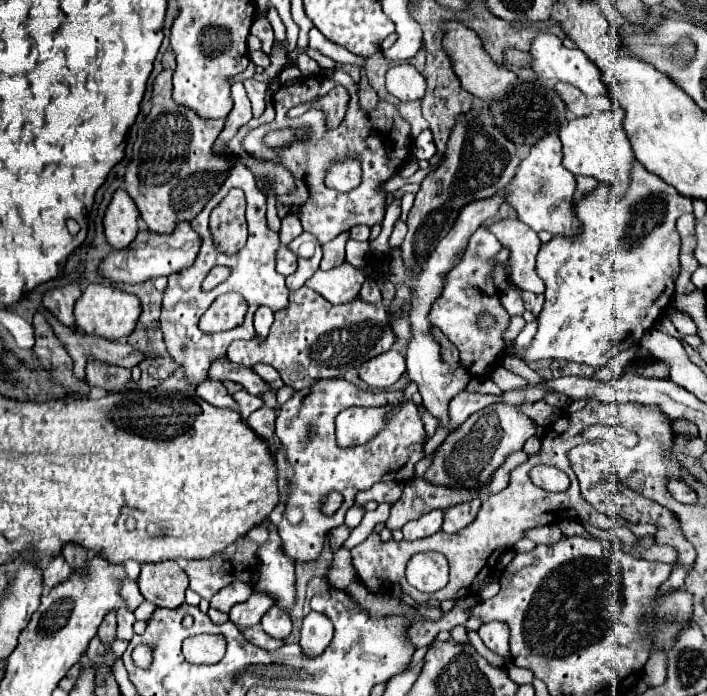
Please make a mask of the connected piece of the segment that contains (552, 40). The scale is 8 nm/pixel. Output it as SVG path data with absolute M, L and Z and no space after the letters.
M539 33L529 49L531 55L531 69L537 73L541 81L565 81L575 87L579 87L585 95L609 95L609 85L601 79L599 67L587 59L587 55L581 49L569 49L563 45L563 41L553 33Z

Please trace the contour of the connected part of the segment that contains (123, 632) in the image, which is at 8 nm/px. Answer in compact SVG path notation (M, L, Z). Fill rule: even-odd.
M123 603L117 609L117 637L119 639L127 639L129 641L129 637L133 637L133 621L135 621L133 613Z

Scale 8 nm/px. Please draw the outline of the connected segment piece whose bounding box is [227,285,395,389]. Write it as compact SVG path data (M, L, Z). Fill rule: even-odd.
M303 285L289 293L289 307L275 313L269 335L261 343L257 337L233 341L227 351L227 359L243 367L269 363L281 373L285 385L305 389L317 381L309 373L311 365L321 369L321 379L341 377L351 367L359 367L367 359L389 351L393 343L395 335L389 327L387 307L383 303L369 305L361 299L355 299L345 305L331 305L327 299L321 299L317 291Z

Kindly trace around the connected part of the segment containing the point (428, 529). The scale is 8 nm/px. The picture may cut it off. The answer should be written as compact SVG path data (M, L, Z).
M433 509L425 515L421 515L419 519L415 521L409 521L401 531L403 531L403 539L407 541L413 541L413 539L419 539L419 537L427 537L427 535L433 535L437 531L441 531L441 525L443 525L443 509Z

